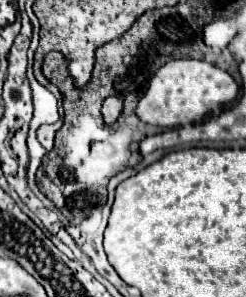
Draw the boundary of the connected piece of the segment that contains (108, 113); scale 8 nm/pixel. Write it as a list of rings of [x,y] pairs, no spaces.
[[[107,97],[107,99],[103,101],[103,107],[101,107],[105,125],[109,125],[109,123],[113,125],[113,123],[119,119],[121,109],[123,109],[123,105],[121,105],[121,99],[119,99],[119,97]]]

